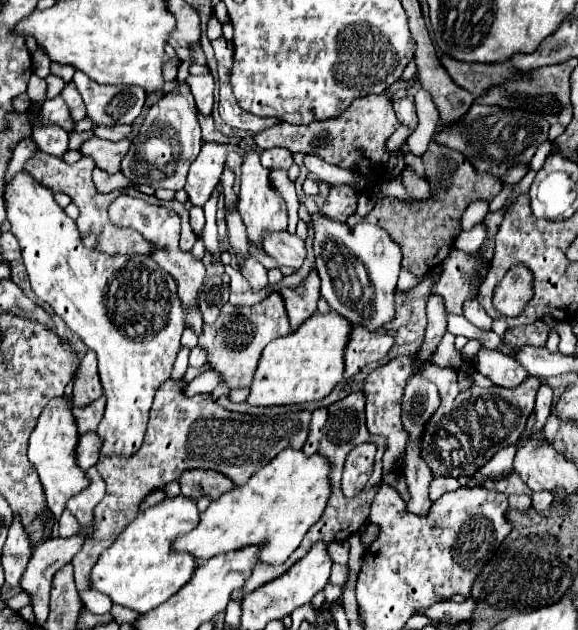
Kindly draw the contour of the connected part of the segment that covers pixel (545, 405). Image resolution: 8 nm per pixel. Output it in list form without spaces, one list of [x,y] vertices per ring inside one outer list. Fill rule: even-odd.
[[[541,385],[539,393],[537,393],[537,401],[535,401],[535,411],[533,411],[535,415],[539,415],[539,421],[533,423],[535,433],[541,431],[541,427],[545,425],[549,411],[551,411],[551,403],[553,403],[553,389],[547,387],[547,385]]]

